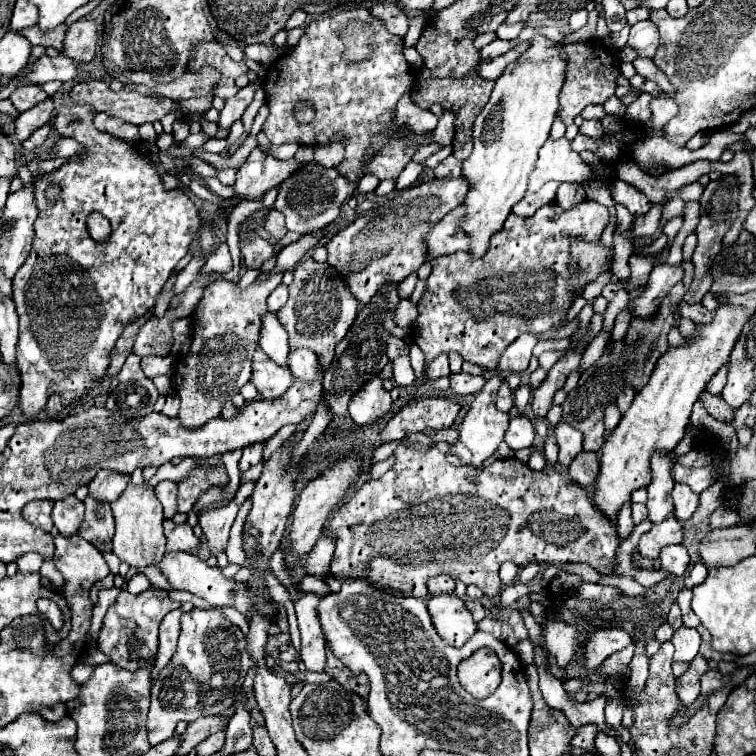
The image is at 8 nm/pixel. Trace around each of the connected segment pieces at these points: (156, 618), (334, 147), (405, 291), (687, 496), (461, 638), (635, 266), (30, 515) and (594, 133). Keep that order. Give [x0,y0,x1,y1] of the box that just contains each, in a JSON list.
[[98,589,180,671],[314,143,344,167],[398,273,418,299],[672,485,698,521],[426,595,478,647],[626,253,656,291],[22,501,52,531],[579,120,604,139]]

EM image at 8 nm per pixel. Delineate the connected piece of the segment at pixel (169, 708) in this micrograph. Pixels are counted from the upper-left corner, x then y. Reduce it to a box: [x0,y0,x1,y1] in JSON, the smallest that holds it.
[148,609,252,745]

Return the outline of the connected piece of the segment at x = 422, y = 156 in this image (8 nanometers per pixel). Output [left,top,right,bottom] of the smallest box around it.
[412,143,440,163]

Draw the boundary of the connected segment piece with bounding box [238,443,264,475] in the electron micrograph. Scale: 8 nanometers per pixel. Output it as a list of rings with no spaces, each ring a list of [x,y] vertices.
[[[256,443],[256,445],[248,445],[248,447],[244,447],[244,455],[242,455],[240,463],[238,463],[238,467],[240,467],[240,475],[246,473],[252,465],[256,465],[256,463],[262,461],[262,451],[264,451],[264,443]]]

